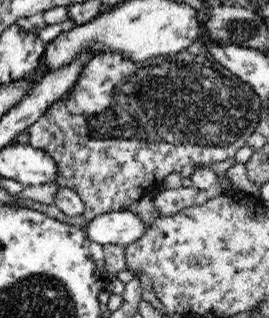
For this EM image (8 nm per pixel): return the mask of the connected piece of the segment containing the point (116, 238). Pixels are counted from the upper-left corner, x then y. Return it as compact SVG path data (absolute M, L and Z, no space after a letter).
M128 210L100 215L95 219L86 220L86 223L81 231L88 239L102 246L116 244L124 249L138 242L148 227Z

